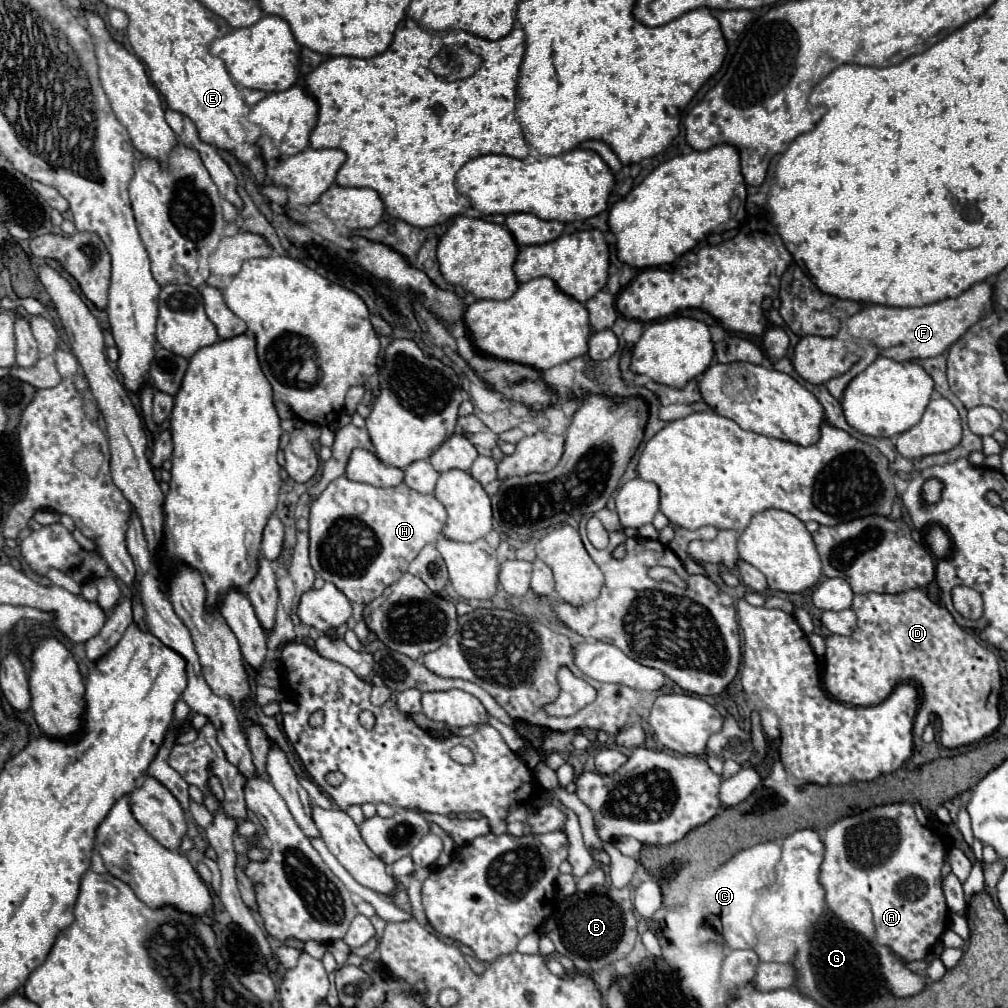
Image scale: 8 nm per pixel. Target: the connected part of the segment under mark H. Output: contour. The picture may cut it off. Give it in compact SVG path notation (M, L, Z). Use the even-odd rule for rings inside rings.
M342 475L334 479L310 507L310 565L350 601L368 605L406 573L420 549L440 537L444 525L446 509L434 495L414 493L414 489L404 483L384 489L356 483ZM362 523L376 533L380 549L362 549L362 543L358 543L358 525L362 527Z

